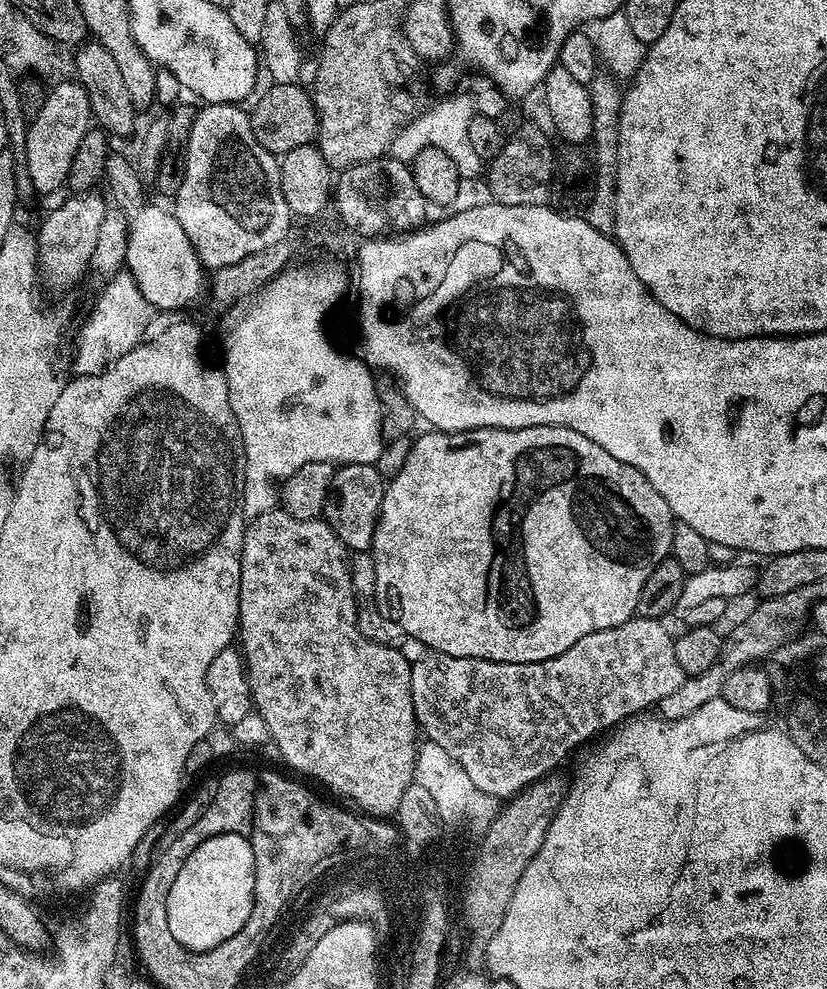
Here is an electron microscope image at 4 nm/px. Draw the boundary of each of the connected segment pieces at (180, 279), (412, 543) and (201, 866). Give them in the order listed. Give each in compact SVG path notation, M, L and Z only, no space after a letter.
M109 155L104 167L104 180L108 188L112 191L111 199L117 200L119 207L125 216L128 217L128 249L126 250L126 268L132 280L138 286L142 298L153 309L161 308L164 312L180 312L183 308L188 308L200 295L206 292L206 269L201 261L200 255L196 252L196 247L186 238L186 230L176 221L175 215L164 208L159 208L156 204L147 204L144 201L144 184L141 173L137 165L132 164L124 156Z
M530 426L529 428L475 428L469 432L438 432L428 430L425 436L415 437L411 441L411 448L406 457L406 462L402 465L402 470L394 475L392 480L387 481L380 507L380 517L374 530L372 539L371 554L374 562L374 594L376 595L376 610L381 617L387 618L405 637L417 640L420 644L425 644L425 649L450 654L454 658L478 658L479 660L493 660L494 662L510 662L511 664L521 664L522 662L542 662L546 658L554 658L562 654L562 650L570 650L578 638L586 634L594 634L598 630L610 630L614 626L622 626L622 622L631 620L636 615L638 606L638 594L642 594L642 586L646 586L646 578L659 566L662 561L669 559L672 555L672 530L674 527L674 517L670 506L666 506L666 498L650 486L650 482L634 466L626 466L626 462L618 462L598 442L590 442L586 434L578 434L578 430L570 430L562 426Z
M222 833L202 842L189 857L179 861L176 876L166 900L166 919L174 938L189 952L208 951L226 938L233 937L245 925L244 918L254 903L254 850L251 839L238 833Z

